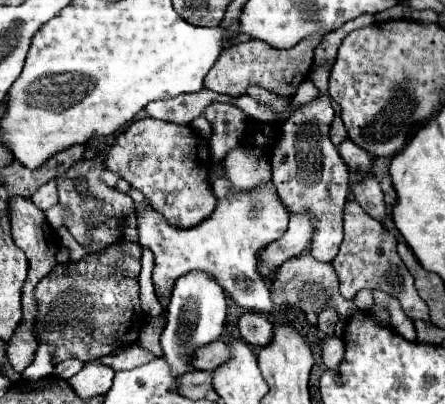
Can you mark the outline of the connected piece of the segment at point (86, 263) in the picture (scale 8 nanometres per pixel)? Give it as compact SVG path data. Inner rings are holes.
M127 242L113 244L101 254L87 254L79 262L57 264L35 288L41 318L35 322L39 342L55 346L55 364L77 358L89 362L103 358L117 348L135 344L147 314L139 302L139 270L141 244ZM137 308L137 326L135 326Z

